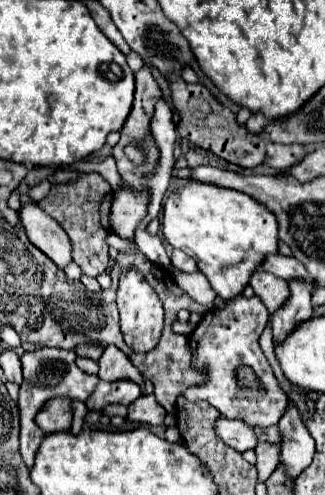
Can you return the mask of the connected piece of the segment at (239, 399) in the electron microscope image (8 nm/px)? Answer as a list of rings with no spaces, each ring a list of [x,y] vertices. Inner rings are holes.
[[[236,295],[234,299],[226,301],[222,309],[208,311],[192,333],[192,339],[196,341],[196,365],[206,369],[206,381],[202,385],[188,387],[184,397],[188,397],[188,401],[208,401],[222,413],[222,417],[242,419],[252,427],[276,425],[286,409],[288,399],[280,389],[272,373],[272,367],[258,345],[258,337],[262,335],[266,323],[268,323],[268,309],[256,295],[250,299]],[[238,365],[250,365],[260,375],[264,391],[236,387],[232,375]]]

